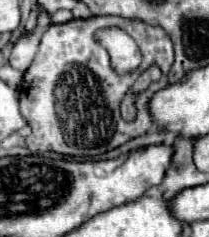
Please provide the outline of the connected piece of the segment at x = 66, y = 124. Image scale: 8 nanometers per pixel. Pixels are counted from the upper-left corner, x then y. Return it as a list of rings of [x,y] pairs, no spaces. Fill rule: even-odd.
[[[89,17],[89,19],[71,19],[63,25],[49,25],[47,31],[41,37],[39,43],[39,51],[31,63],[31,67],[25,71],[23,75],[23,83],[19,87],[19,107],[21,107],[21,115],[25,117],[25,121],[29,123],[29,127],[33,129],[33,133],[25,139],[27,147],[31,153],[47,153],[47,151],[55,151],[61,155],[69,155],[69,157],[99,157],[111,149],[121,147],[123,143],[127,143],[129,139],[141,137],[145,135],[149,129],[155,127],[151,113],[149,113],[149,101],[151,97],[165,89],[167,83],[167,75],[171,71],[173,65],[173,43],[169,39],[169,35],[161,29],[161,27],[153,27],[141,21],[127,21],[123,17]],[[109,27],[119,27],[125,33],[129,33],[139,45],[141,45],[141,55],[143,55],[143,63],[137,67],[137,71],[129,73],[129,75],[117,75],[111,65],[109,65],[109,55],[107,49],[95,39],[95,33],[99,29],[109,29]],[[151,65],[157,65],[163,73],[163,77],[157,83],[151,83],[147,91],[143,91],[137,99],[137,109],[139,115],[135,121],[125,123],[123,117],[119,115],[119,103],[123,99],[123,95],[127,93],[127,89],[137,81],[137,77],[149,69]]]

